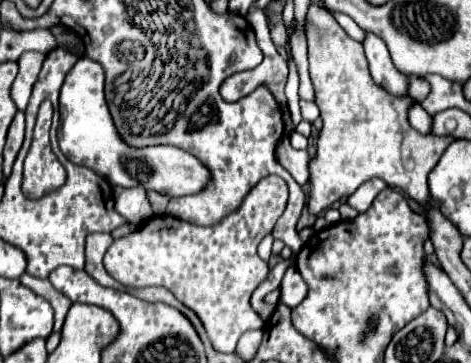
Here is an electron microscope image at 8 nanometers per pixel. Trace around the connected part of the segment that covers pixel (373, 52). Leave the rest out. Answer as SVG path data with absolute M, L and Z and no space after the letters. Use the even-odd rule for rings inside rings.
M367 32L363 48L365 48L365 54L367 54L369 70L371 70L371 76L373 76L375 84L383 86L393 96L401 96L401 98L409 96L407 76L401 74L395 68L391 56L389 56L387 44L379 36L373 36L371 32Z

